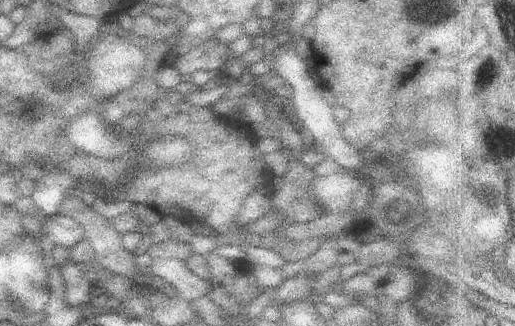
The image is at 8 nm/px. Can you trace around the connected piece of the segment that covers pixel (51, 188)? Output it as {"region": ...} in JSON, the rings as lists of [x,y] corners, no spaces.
{"region":[[[48,170],[46,176],[36,182],[38,190],[36,190],[34,200],[40,206],[39,212],[47,217],[54,217],[60,210],[62,200],[66,198],[68,190],[74,189],[80,184],[78,180],[68,176],[67,172]]]}

